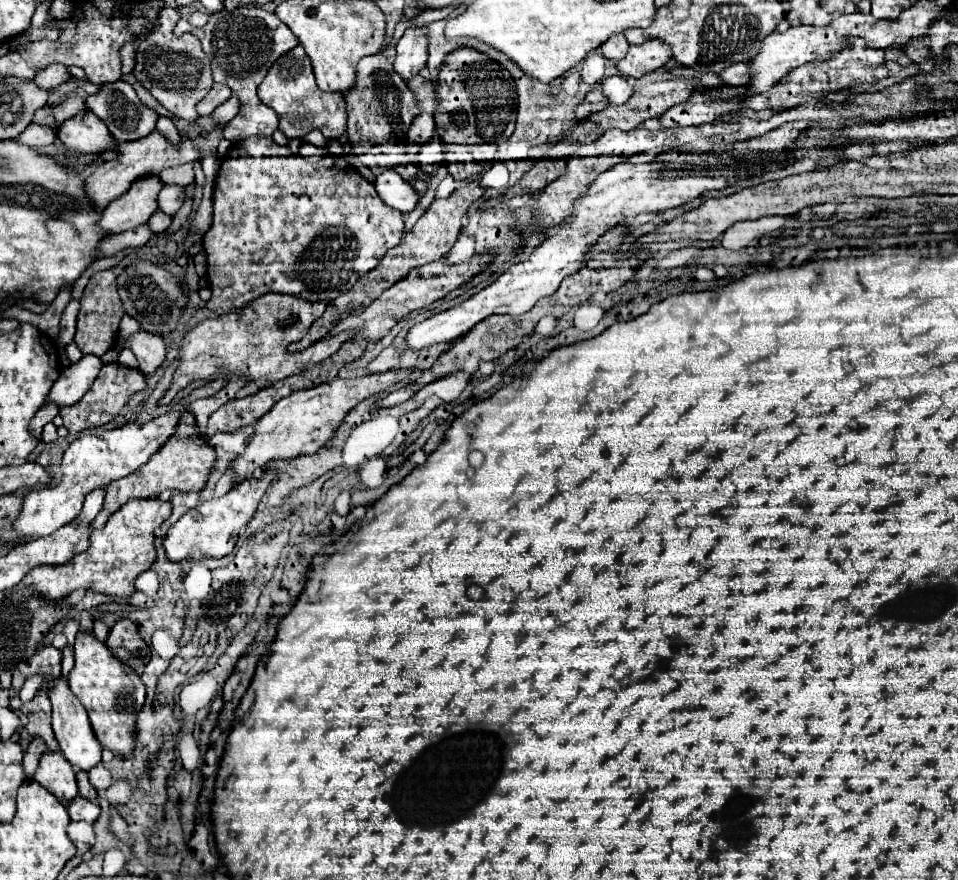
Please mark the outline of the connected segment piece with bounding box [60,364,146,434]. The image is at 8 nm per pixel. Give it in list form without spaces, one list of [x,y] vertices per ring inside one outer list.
[[[108,364],[108,368],[102,368],[102,376],[98,380],[94,380],[94,384],[82,396],[80,402],[60,408],[60,416],[64,418],[64,426],[68,428],[70,434],[78,434],[78,432],[82,432],[86,428],[94,428],[94,426],[104,426],[110,420],[114,420],[114,416],[128,402],[128,398],[134,392],[144,390],[144,386],[146,386],[146,380],[140,370],[126,368],[122,364]]]

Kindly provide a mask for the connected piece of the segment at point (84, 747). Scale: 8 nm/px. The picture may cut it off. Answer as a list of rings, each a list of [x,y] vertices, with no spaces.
[[[62,678],[54,680],[54,686],[48,692],[48,696],[50,696],[50,702],[52,702],[52,728],[54,728],[54,734],[56,734],[56,740],[58,740],[58,746],[62,750],[64,758],[72,766],[76,766],[78,770],[88,772],[90,768],[94,768],[100,762],[102,746],[98,744],[98,740],[96,740],[94,732],[92,732],[86,710],[82,708],[82,704],[78,704],[76,696],[68,688],[68,682],[62,680]]]

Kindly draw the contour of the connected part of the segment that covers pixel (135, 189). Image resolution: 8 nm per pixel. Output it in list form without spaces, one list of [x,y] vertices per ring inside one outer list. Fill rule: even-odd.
[[[158,176],[138,178],[124,196],[114,198],[100,212],[98,226],[104,230],[106,236],[112,236],[112,234],[122,234],[126,230],[134,230],[146,224],[146,220],[158,208],[156,196],[160,188],[162,188],[162,182],[158,180]]]

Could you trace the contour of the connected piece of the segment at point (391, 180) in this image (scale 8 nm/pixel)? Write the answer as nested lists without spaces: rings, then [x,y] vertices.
[[[386,170],[384,174],[380,174],[374,186],[382,202],[398,212],[410,212],[418,202],[418,194],[414,192],[414,188],[406,184],[394,170]]]

